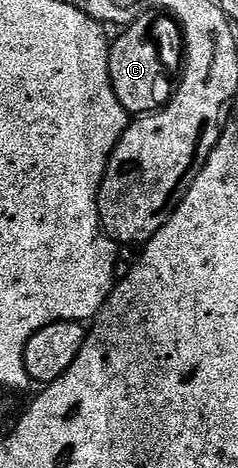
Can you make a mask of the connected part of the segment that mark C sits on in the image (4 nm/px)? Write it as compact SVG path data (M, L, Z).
M135 17L120 31L123 32L116 39L114 36L109 53L109 77L113 93L117 93L117 101L121 101L131 117L142 117L163 110L173 94L173 79L171 83L167 67L159 56L159 47L151 40L150 21Z

